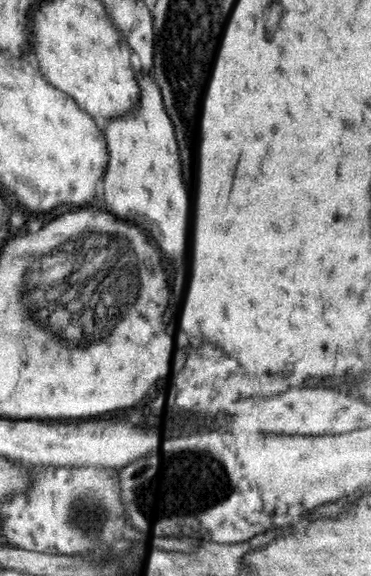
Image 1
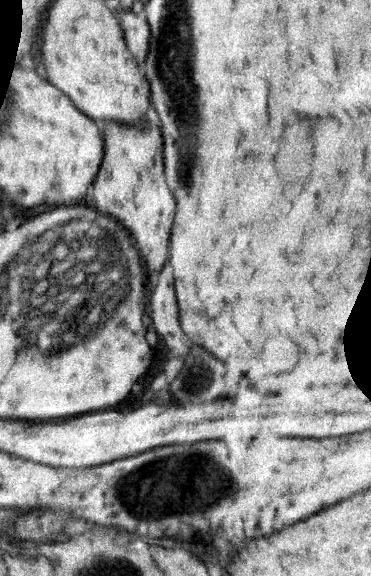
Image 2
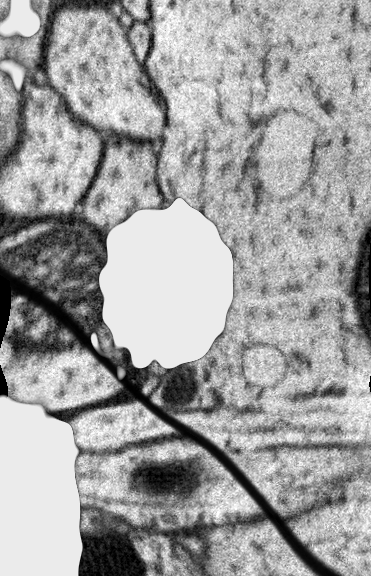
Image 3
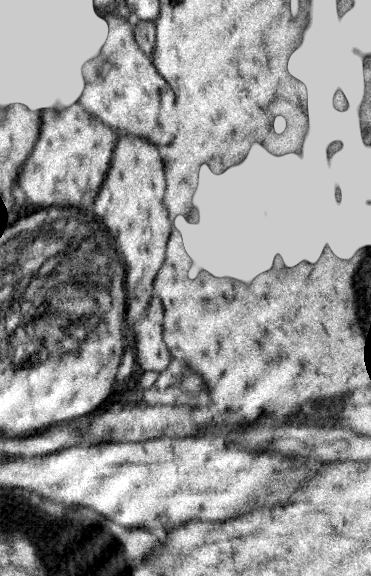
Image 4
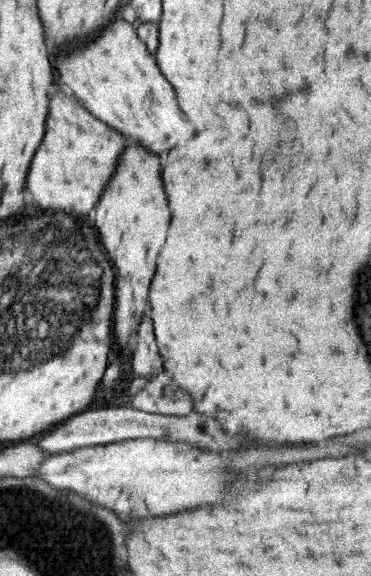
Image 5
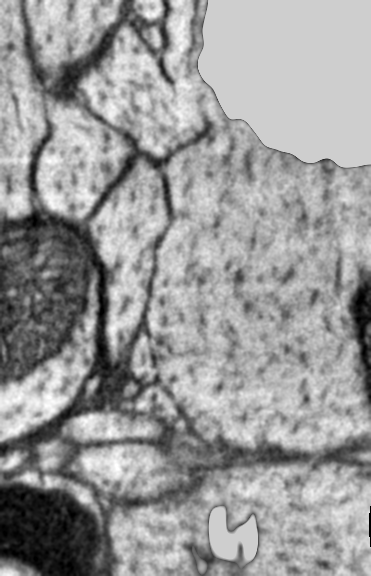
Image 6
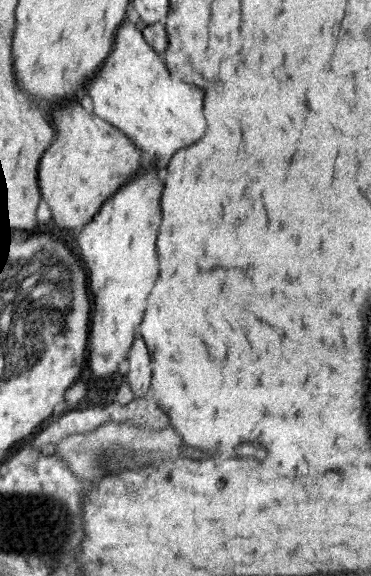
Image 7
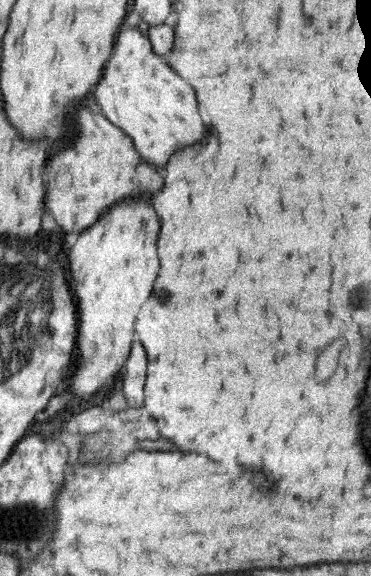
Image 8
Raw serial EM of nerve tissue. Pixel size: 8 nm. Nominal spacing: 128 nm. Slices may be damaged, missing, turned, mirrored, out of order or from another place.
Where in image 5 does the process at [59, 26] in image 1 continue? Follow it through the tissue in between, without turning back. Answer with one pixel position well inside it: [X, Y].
[121, 84]

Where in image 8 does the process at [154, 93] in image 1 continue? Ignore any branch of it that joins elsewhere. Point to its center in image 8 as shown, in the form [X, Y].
[112, 267]

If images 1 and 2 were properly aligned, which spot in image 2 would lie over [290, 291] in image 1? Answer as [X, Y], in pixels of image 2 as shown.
[304, 294]

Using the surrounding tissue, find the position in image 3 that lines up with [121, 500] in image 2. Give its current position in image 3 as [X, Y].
[127, 494]

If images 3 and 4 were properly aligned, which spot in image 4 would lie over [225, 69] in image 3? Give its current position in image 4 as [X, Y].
[228, 66]

